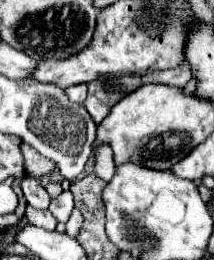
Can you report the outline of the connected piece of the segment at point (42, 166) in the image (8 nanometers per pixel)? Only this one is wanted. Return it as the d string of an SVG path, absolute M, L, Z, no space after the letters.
M21 144L21 152L25 156L27 174L33 178L41 178L43 172L51 172L55 168L55 164L51 160L45 160L41 154L33 152L33 148L29 148L29 144Z

